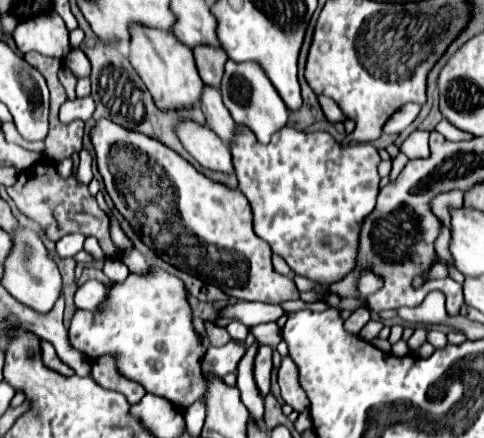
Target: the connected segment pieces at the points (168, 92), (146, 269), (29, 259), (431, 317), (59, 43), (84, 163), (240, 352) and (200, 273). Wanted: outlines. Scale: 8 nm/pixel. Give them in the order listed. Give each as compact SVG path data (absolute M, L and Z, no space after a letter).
M134 26L132 28L132 40L130 40L130 64L150 90L154 104L160 110L190 110L200 106L200 96L204 92L202 78L198 76L194 54L190 48L186 48L182 42L178 42L170 32L152 30Z
M130 248L130 250L126 250L126 252L122 254L122 262L130 268L132 274L138 274L138 276L150 274L150 264L148 264L146 258L144 258L138 250L134 250L134 248Z
M18 228L14 240L12 254L4 262L6 274L2 278L2 286L22 304L28 308L34 308L40 314L46 314L54 308L56 300L62 296L62 276L56 268L56 264L48 258L48 250L44 248L42 240L28 228Z
M430 292L424 302L416 308L400 308L398 316L412 324L444 324L456 328L456 316L450 316L444 308L444 294L442 292Z
M54 10L30 20L20 20L12 38L22 54L36 50L44 56L64 58L70 50L68 30L64 26L64 20Z
M86 150L80 152L80 162L78 162L78 168L76 168L76 180L80 184L86 184L86 186L92 180L92 158Z
M228 342L226 346L220 346L220 348L214 348L210 346L204 360L202 360L202 368L204 368L204 374L206 376L226 376L226 374L232 374L236 372L238 368L238 362L240 358L244 356L244 346L238 344L238 342Z
M106 118L98 120L96 126L92 128L90 132L90 140L92 140L92 146L94 146L94 152L96 152L96 164L98 164L98 172L102 174L102 180L104 180L104 188L108 192L108 196L112 198L116 210L130 222L132 230L140 236L140 240L154 252L158 252L158 258L162 258L164 262L172 264L174 268L186 272L186 274L192 274L196 278L200 278L202 282L206 284L212 284L212 286L218 286L222 288L224 294L232 296L232 298L238 298L238 300L256 300L256 302L270 302L270 304L278 304L278 302L284 302L284 300L298 300L298 290L296 290L296 284L290 276L282 276L282 274L276 274L276 270L272 268L272 250L266 242L262 242L254 230L252 230L252 208L246 200L246 196L242 196L242 192L238 190L230 190L222 184L216 184L212 180L208 180L206 176L202 176L192 164L188 164L182 156L178 156L174 150L166 148L164 144L160 144L158 140L152 140L140 132L132 132L132 130L126 130Z

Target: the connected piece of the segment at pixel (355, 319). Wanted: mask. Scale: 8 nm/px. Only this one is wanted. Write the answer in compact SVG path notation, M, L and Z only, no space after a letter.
M358 308L356 312L352 312L352 316L344 322L346 330L352 334L358 334L366 324L370 322L370 312L366 308Z

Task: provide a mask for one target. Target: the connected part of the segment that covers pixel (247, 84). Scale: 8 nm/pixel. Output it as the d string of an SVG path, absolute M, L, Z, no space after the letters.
M228 60L220 92L224 98L224 106L230 110L232 118L238 124L244 124L246 128L250 128L256 134L260 144L268 144L270 136L274 136L274 132L282 130L288 124L290 112L286 104L282 104L282 98L278 96L278 92L274 92L274 86L270 84L268 76L262 72L258 64L244 64L244 62L236 64Z

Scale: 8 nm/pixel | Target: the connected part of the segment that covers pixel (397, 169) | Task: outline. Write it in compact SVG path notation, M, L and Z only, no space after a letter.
M399 153L393 160L392 160L392 169L389 175L389 181L393 182L398 174L403 170L405 165L408 162L408 157L403 153Z

